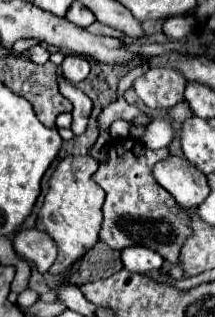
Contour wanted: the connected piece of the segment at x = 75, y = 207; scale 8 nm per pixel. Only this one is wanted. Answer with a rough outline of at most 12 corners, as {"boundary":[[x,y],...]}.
{"boundary":[[66,156],[50,176],[36,228],[58,244],[54,274],[96,242],[98,162]]}

